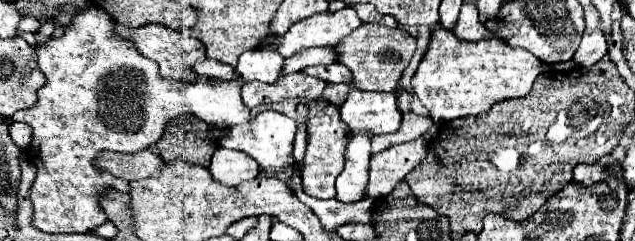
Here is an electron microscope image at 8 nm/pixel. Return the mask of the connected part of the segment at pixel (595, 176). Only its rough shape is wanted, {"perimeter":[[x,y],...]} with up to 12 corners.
{"perimeter":[[578,164],[574,168],[574,180],[592,186],[604,180],[614,182],[602,164]]}

